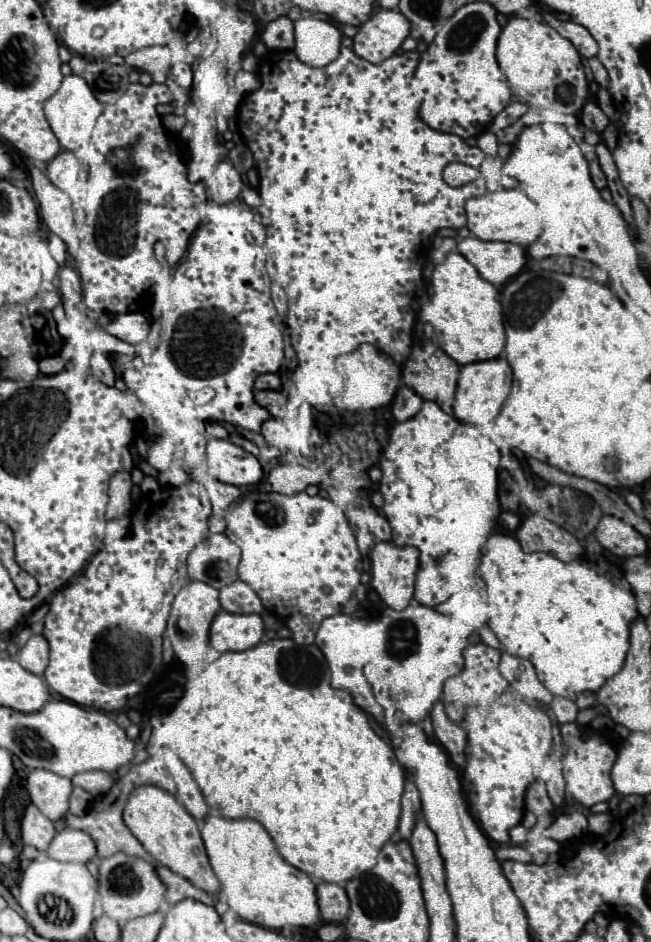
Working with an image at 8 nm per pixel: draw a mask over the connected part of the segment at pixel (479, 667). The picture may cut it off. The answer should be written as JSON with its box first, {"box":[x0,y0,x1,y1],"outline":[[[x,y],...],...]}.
{"box":[442,642,510,722],"outline":[[[482,642],[476,644],[468,644],[468,648],[464,650],[464,670],[458,676],[452,676],[446,684],[444,684],[444,694],[442,694],[442,702],[446,708],[446,714],[452,722],[462,722],[464,714],[460,712],[464,706],[470,706],[480,700],[490,700],[490,698],[498,698],[500,694],[510,690],[508,680],[498,672],[498,662],[500,662],[500,650],[490,648]]]}

